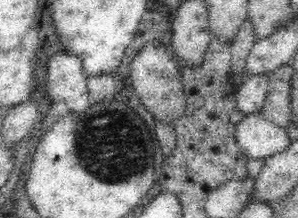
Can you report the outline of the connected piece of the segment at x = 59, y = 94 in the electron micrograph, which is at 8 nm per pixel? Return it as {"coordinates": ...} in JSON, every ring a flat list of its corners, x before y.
{"coordinates":[[66,50,54,53,47,62,47,90,52,103,63,102,68,106,70,113,82,113,90,103,90,88,88,78,84,71,83,61]]}

